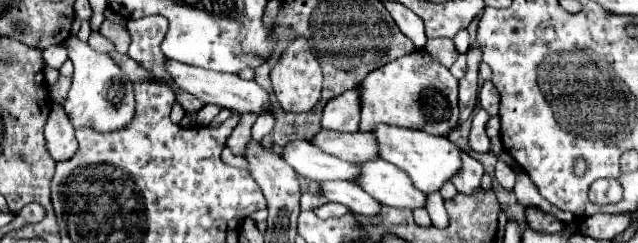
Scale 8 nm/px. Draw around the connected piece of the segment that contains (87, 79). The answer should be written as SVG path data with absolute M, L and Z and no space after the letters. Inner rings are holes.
M74 35L68 39L68 57L74 63L74 79L72 87L68 91L68 97L60 103L72 121L74 129L90 127L100 133L112 133L128 127L136 117L136 101L134 101L134 87L130 81L124 81L124 77L118 69L118 65L110 59L108 53L98 53L88 47L88 43L78 41ZM114 83L116 95L114 95Z

